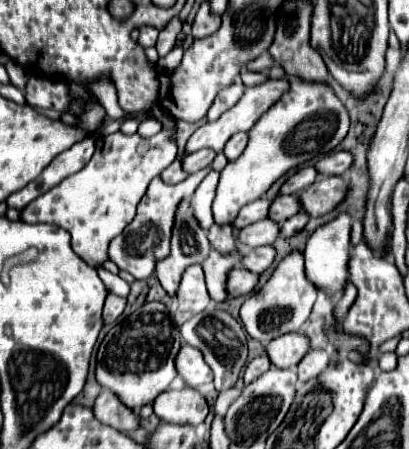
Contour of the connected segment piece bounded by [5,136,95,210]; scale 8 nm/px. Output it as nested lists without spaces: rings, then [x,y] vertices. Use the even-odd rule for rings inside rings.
[[[87,136],[85,140],[77,142],[75,146],[71,146],[69,150],[65,150],[63,154],[57,154],[53,158],[53,162],[41,172],[41,176],[31,182],[29,186],[25,186],[23,190],[11,194],[5,202],[9,208],[17,208],[23,210],[29,202],[33,202],[35,198],[39,198],[41,194],[45,194],[47,190],[51,190],[53,186],[57,186],[61,180],[65,180],[69,174],[75,174],[77,170],[81,170],[93,156],[93,138]]]

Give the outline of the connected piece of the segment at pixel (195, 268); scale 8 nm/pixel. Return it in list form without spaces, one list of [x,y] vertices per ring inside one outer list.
[[[193,264],[185,270],[177,290],[177,300],[181,304],[179,310],[191,314],[199,314],[209,306],[209,292],[205,288],[205,276],[199,264]]]

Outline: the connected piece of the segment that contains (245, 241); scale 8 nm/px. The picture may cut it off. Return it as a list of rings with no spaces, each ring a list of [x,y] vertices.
[[[265,218],[265,220],[259,220],[259,222],[243,228],[239,234],[239,240],[243,246],[249,246],[249,248],[265,246],[265,244],[273,244],[277,240],[279,230],[281,230],[281,226],[275,220]]]

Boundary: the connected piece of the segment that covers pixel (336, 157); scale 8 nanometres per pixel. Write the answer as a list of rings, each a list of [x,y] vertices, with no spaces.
[[[333,152],[329,156],[323,156],[315,168],[319,170],[321,176],[341,176],[349,170],[353,164],[353,154],[351,152]]]

